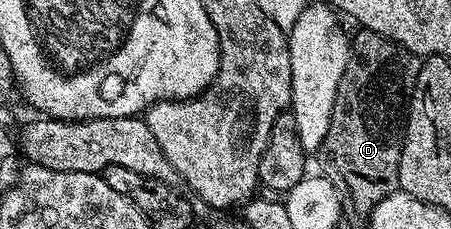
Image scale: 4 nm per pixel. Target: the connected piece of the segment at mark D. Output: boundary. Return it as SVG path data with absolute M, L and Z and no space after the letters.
M359 29L357 33L350 43L350 59L344 68L344 76L340 76L340 88L336 92L336 104L332 108L328 132L322 141L320 157L326 165L325 173L341 183L345 193L354 197L356 205L372 208L395 189L398 181L404 115L418 79L419 63L412 51L404 49L399 42L385 38L383 34L363 29Z

